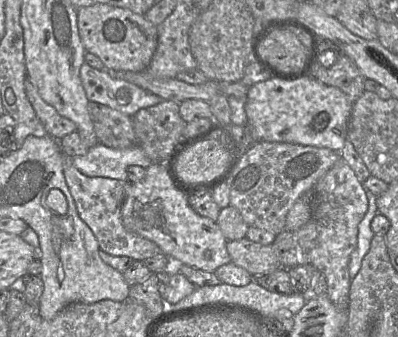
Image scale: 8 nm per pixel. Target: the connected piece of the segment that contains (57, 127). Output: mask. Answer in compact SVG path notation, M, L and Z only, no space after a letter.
M28 77L25 79L25 91L48 135L59 141L64 136L77 131L77 126L73 121L61 116L53 106L41 98L37 88Z

